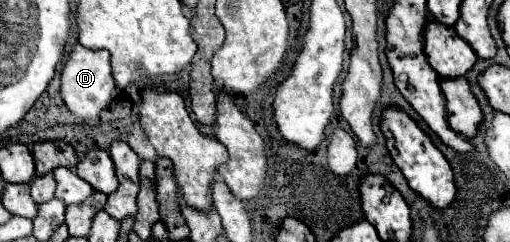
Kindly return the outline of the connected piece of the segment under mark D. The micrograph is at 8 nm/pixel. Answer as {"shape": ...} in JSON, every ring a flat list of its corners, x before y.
{"shape":[[75,45,67,63,65,63,65,69,63,69,63,75,61,75,61,97,67,105,67,109,83,119,83,121,89,121,89,119,97,119,99,113,109,105,109,101,113,99,113,91,115,91,115,81,113,81,113,71,111,71,111,57,107,51,99,49,99,51,93,51,93,49,85,49,83,45]]}

